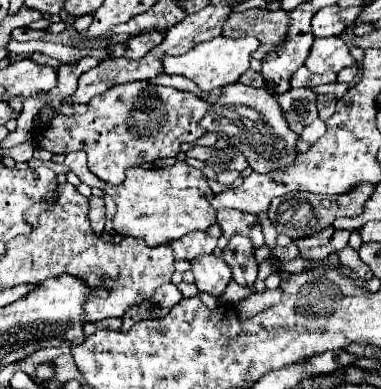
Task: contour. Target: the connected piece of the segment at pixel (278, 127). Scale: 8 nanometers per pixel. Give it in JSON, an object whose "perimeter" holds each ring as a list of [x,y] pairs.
{"perimeter":[[[240,82],[224,86],[220,100],[210,106],[200,126],[204,126],[208,132],[222,134],[220,138],[224,138],[226,142],[232,142],[232,146],[242,150],[248,166],[254,172],[264,174],[268,170],[282,170],[284,166],[290,166],[292,162],[296,162],[296,156],[300,154],[296,148],[300,136],[292,134],[284,118],[284,112],[280,110],[278,100],[270,96],[264,88],[246,86]]]}

